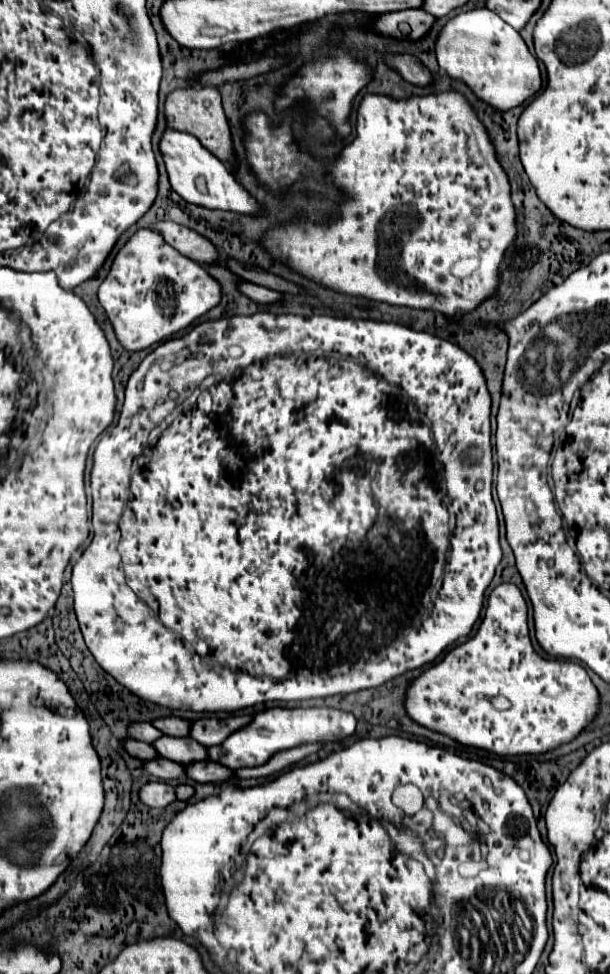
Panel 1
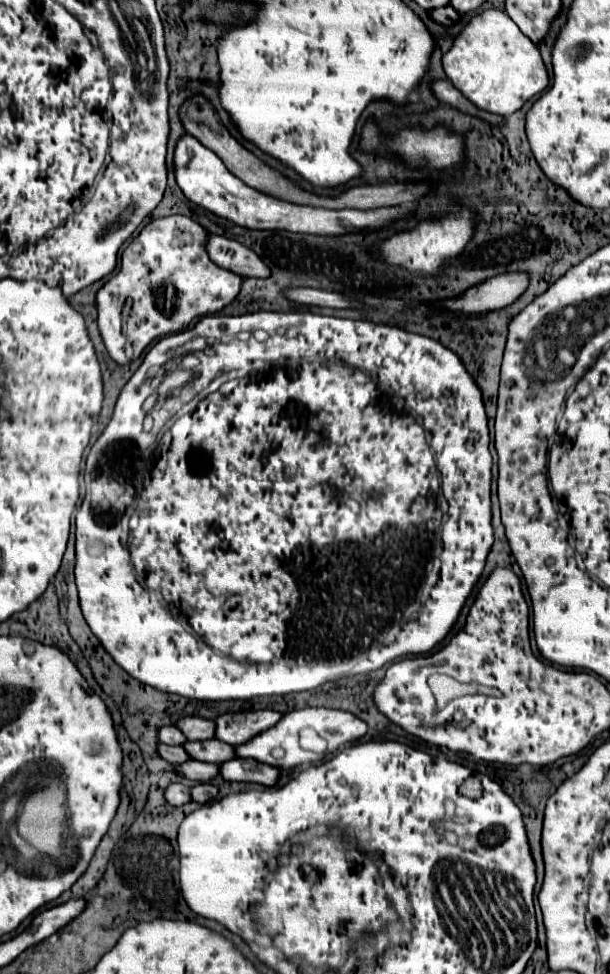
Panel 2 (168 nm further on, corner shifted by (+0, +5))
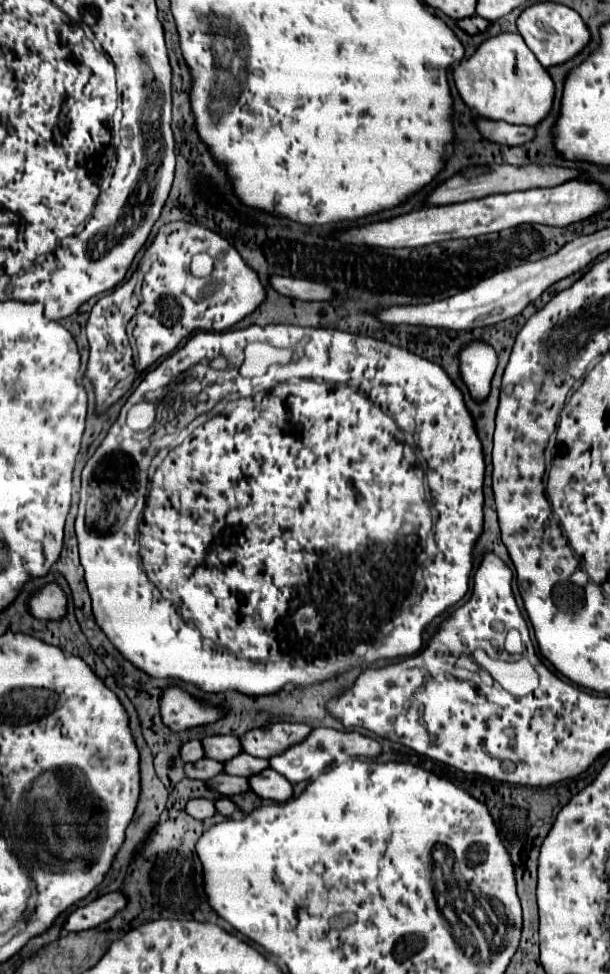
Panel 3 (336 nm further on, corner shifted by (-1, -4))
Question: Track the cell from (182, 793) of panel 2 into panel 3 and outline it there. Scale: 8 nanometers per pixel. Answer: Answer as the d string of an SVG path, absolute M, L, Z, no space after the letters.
M192 798L188 800L188 806L186 806L188 814L192 818L198 818L198 820L204 820L204 818L210 818L216 814L214 806L212 806L212 800L204 800L204 798Z

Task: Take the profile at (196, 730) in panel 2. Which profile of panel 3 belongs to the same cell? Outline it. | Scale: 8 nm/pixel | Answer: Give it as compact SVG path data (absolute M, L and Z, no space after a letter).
M216 734L216 736L204 738L202 746L204 746L206 758L218 760L218 762L226 762L226 760L230 760L236 754L242 752L240 742L238 742L236 736L220 736L220 734Z

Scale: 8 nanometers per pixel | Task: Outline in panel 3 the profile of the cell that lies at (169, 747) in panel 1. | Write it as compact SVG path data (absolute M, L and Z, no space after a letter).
M238 754L232 758L232 762L224 762L224 772L232 776L254 776L260 774L264 768L268 768L268 760L264 758L254 758L250 754Z

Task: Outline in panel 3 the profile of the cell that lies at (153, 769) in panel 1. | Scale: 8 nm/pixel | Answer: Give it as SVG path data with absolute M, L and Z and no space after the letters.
M216 774L210 782L206 782L206 786L216 788L216 792L222 794L222 796L234 796L234 794L240 794L240 792L250 790L248 778L228 776L228 774Z

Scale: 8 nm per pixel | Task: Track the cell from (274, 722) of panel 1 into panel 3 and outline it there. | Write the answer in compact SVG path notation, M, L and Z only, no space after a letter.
M314 728L312 734L308 734L308 738L304 742L298 742L296 746L284 750L284 754L272 756L270 768L274 768L278 774L282 774L284 778L288 778L288 782L296 784L302 780L312 780L316 778L324 768L328 768L334 762L340 762L342 758L350 758L350 756L376 756L380 754L380 744L370 738L364 736L360 732L342 732L342 730L334 730L334 728Z

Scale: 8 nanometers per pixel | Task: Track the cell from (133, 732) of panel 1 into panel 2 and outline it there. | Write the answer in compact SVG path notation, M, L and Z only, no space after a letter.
M171 725L171 727L159 729L159 741L165 745L183 745L187 741L187 737L183 735L183 731L179 731L175 725Z

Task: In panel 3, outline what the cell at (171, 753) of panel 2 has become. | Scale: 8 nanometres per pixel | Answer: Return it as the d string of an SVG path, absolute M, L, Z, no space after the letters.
M202 758L198 762L188 762L184 772L192 780L208 780L222 772L222 764L216 760L210 760L210 758Z

